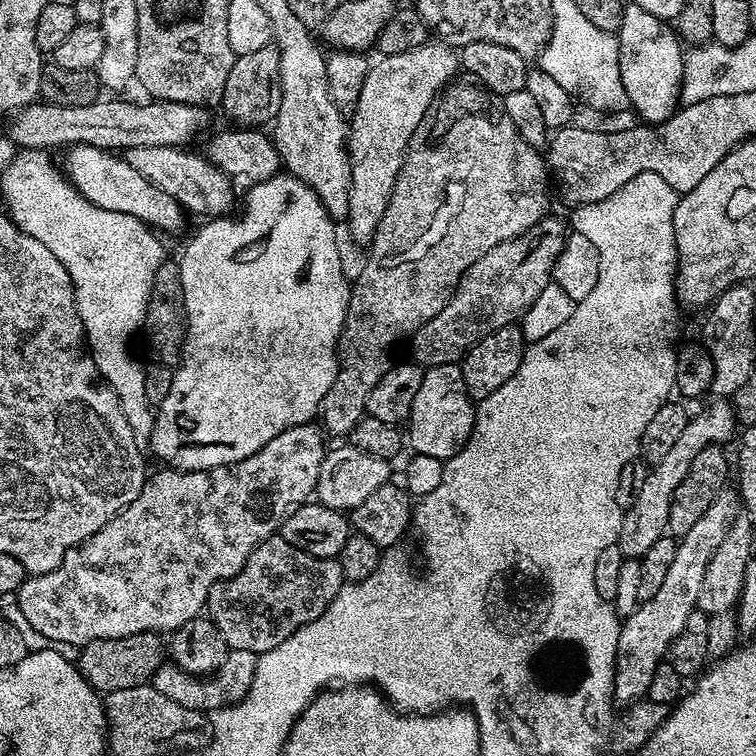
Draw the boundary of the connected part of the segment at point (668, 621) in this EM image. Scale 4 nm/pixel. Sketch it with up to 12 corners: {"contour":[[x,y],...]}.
{"contour":[[719,492],[654,598],[623,617],[613,697],[647,697],[737,515]]}

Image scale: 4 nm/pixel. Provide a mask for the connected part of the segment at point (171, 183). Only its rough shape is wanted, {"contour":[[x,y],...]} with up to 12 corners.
{"contour":[[185,147],[123,158],[189,213],[224,218],[233,177]]}

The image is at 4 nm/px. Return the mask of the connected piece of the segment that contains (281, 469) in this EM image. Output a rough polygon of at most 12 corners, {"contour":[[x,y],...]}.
{"contour":[[326,436],[161,467],[14,600],[45,641],[171,634],[315,493]]}

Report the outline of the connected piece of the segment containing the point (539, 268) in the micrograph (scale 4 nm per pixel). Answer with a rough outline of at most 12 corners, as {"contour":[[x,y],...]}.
{"contour":[[555,214],[486,250],[410,337],[424,368],[463,361],[553,283]]}

